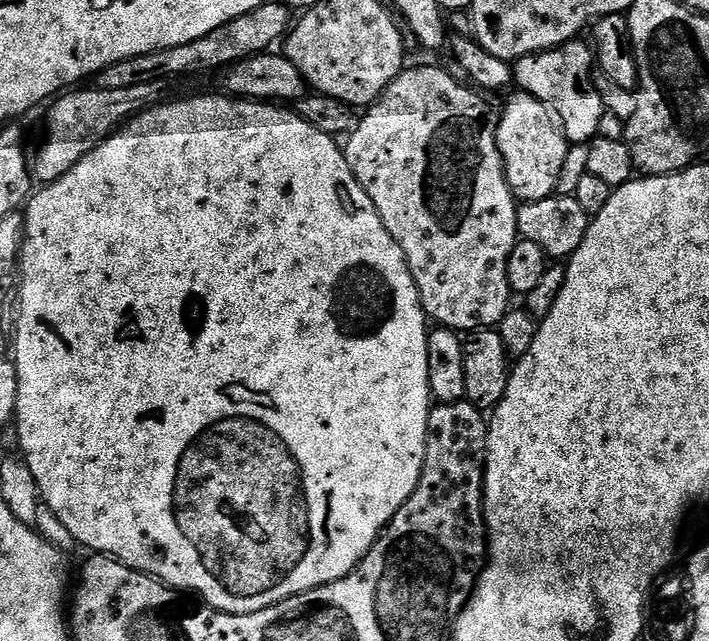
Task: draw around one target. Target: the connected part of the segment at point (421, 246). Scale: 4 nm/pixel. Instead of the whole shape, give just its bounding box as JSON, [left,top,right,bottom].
[343,66,518,334]

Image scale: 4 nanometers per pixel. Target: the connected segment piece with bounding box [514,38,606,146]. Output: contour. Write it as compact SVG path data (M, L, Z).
M583 39L569 40L567 44L554 48L550 52L535 52L532 56L524 56L514 64L514 84L519 91L538 98L551 110L560 127L564 129L564 136L569 145L588 144L601 135L600 127L604 124L606 109L600 92L596 88L594 79L594 52L591 47L583 44Z

